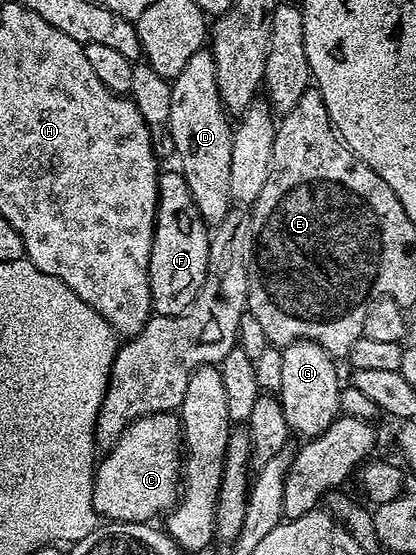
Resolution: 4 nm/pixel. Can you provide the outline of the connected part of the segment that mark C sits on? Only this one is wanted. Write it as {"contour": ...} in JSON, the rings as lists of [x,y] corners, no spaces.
{"contour":[[[175,412],[155,413],[129,421],[120,438],[99,458],[92,479],[92,511],[108,521],[151,522],[152,517],[167,514],[182,492],[182,430]]]}

